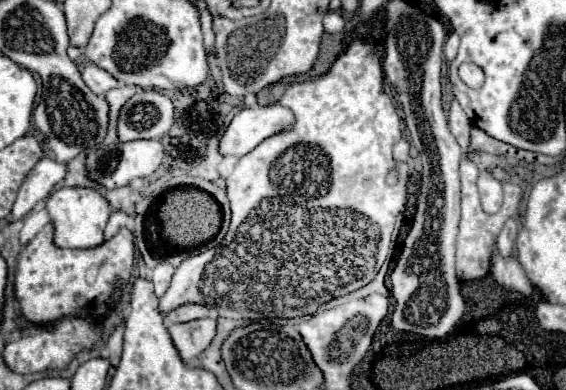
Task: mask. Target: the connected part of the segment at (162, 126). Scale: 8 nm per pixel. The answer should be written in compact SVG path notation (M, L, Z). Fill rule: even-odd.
M140 91L120 109L118 139L120 143L136 139L160 139L174 123L172 101L158 91Z

